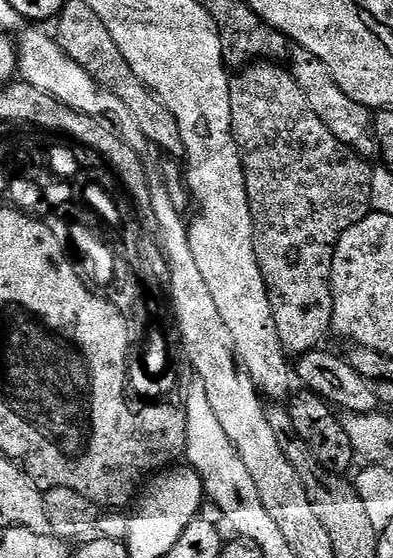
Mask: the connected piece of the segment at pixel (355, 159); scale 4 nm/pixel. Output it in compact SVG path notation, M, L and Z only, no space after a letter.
M263 59L258 63L251 63L248 69L243 69L239 74L230 78L231 82L231 133L235 137L235 146L238 147L243 160L243 179L245 181L245 191L249 207L251 208L251 218L255 228L255 254L261 275L265 279L267 288L267 298L271 304L271 315L273 323L277 327L279 341L288 354L298 355L307 353L309 350L316 348L319 341L331 329L331 283L329 280L329 262L331 260L331 251L337 240L336 231L342 231L347 228L348 224L360 216L362 205L366 206L369 201L369 165L366 165L364 158L358 153L354 153L348 145L343 145L321 123L317 111L309 107L309 99L297 87L297 83L291 77L286 68L283 69L279 63L272 63L270 60Z

